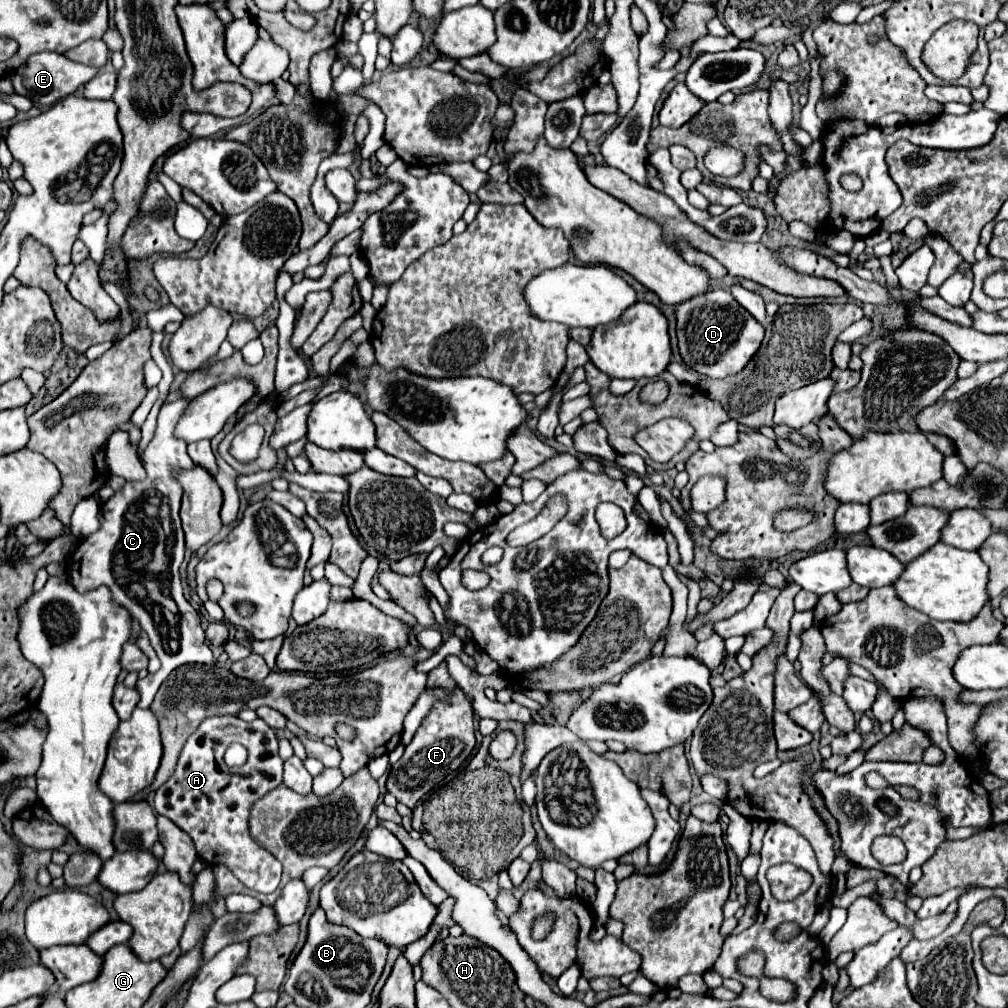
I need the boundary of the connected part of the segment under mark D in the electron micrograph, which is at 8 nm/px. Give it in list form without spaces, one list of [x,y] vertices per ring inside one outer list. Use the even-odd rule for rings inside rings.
[[[716,288],[706,296],[696,296],[688,302],[676,306],[676,334],[678,348],[686,366],[708,378],[724,378],[728,374],[740,372],[754,352],[760,348],[764,338],[764,328],[756,322],[746,308],[742,308],[730,290]]]

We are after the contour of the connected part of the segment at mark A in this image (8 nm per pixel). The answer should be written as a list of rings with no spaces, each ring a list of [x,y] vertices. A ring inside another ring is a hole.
[[[212,716],[212,718],[206,718],[198,726],[198,730],[186,740],[182,754],[178,758],[174,776],[156,790],[154,810],[156,814],[170,818],[174,824],[178,824],[178,828],[182,828],[190,836],[190,840],[194,840],[194,848],[198,850],[198,856],[202,862],[210,866],[222,864],[230,868],[244,886],[262,894],[270,894],[280,884],[282,866],[268,850],[260,848],[252,840],[248,832],[248,810],[258,798],[262,798],[266,792],[276,788],[280,782],[282,782],[282,758],[278,756],[278,738],[270,726],[266,726],[258,718],[254,722],[242,722],[236,716]],[[234,742],[242,744],[248,750],[246,764],[238,768],[230,768],[224,764],[224,752]]]

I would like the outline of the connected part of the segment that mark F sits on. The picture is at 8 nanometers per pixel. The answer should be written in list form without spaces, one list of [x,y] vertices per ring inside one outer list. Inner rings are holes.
[[[446,662],[428,672],[428,688],[450,688],[450,700],[440,700],[438,704],[434,704],[430,716],[422,720],[412,742],[406,746],[402,758],[390,768],[386,780],[386,790],[408,808],[414,808],[420,798],[442,786],[450,774],[462,768],[462,764],[476,746],[476,734],[474,734],[476,730],[472,722],[474,710],[470,698],[466,696],[466,692],[460,690],[460,686],[448,674]]]

